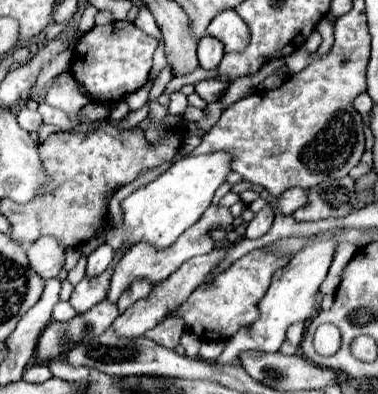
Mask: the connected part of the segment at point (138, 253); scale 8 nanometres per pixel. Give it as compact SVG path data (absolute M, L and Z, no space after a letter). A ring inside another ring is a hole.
M211 206L203 218L193 224L191 228L187 228L187 232L183 232L183 236L179 236L179 240L175 240L175 244L167 246L167 248L151 248L151 244L135 244L123 258L121 262L115 266L115 272L113 272L113 278L111 278L111 288L109 288L109 294L107 294L107 300L111 302L117 302L119 294L135 280L135 278L145 278L149 282L161 282L165 280L169 274L173 274L175 270L179 270L181 264L185 264L189 258L193 256L203 256L207 252L213 252L215 250L215 240L209 236L209 230L217 228L217 226L229 226L233 222L233 216L229 212L229 208L225 206Z

